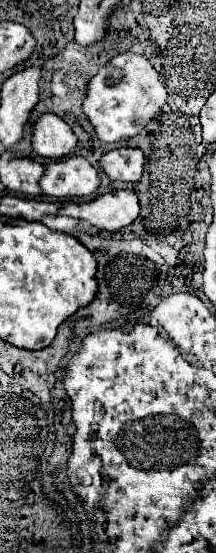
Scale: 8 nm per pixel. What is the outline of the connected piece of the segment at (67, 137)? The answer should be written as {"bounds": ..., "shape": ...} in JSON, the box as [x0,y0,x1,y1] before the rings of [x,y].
{"bounds":[31,112,77,160],"shape":[[[45,112],[33,124],[31,144],[39,156],[59,160],[75,148],[77,138],[67,122],[63,122],[57,114]]]}

